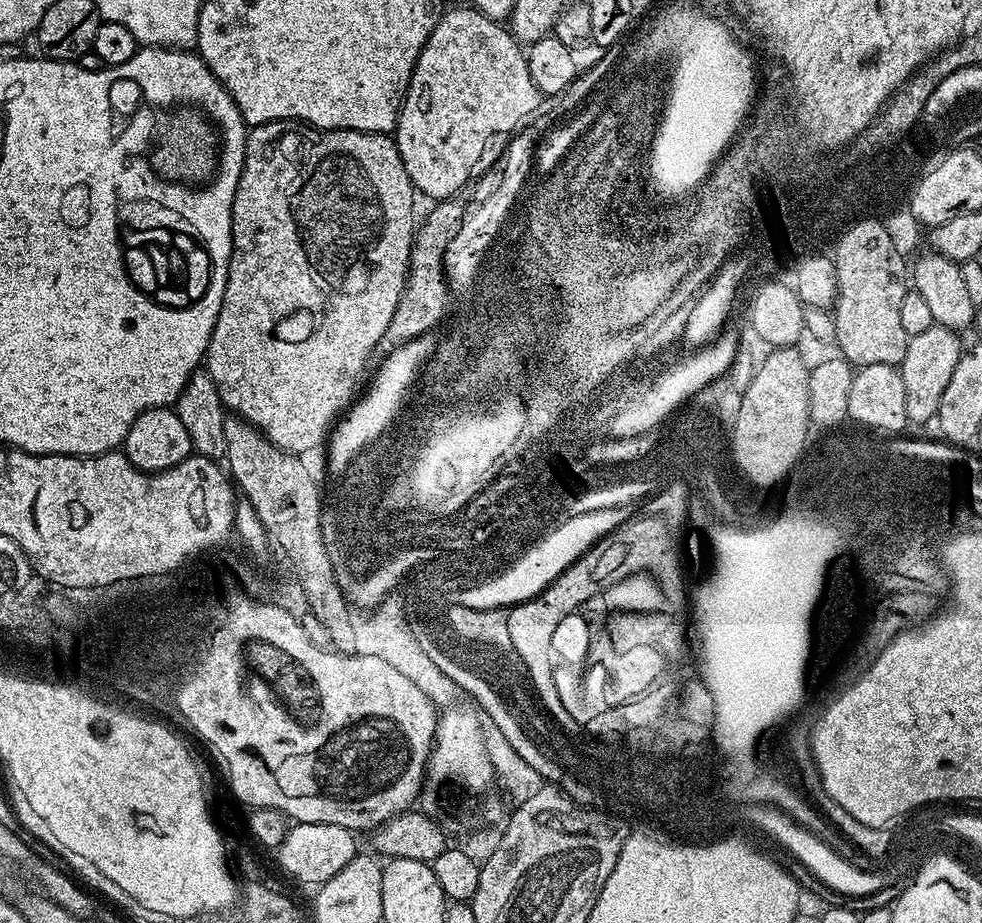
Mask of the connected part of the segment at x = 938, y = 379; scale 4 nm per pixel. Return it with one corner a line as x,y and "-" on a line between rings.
933,323
930,330
922,330
922,334
908,337
906,358
898,366
902,374
902,382
906,386
906,414
914,425
931,421
942,402
942,394
954,374
954,366
958,366
962,345
955,331

